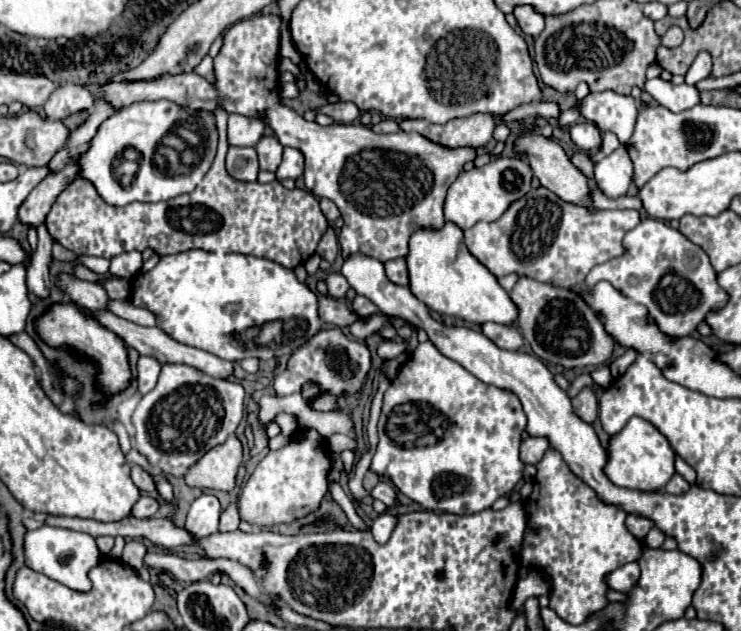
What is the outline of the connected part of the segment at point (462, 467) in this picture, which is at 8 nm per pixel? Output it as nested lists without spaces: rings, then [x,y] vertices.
[[[430,341],[418,343],[410,359],[402,365],[396,379],[384,393],[382,415],[378,423],[378,447],[370,469],[390,477],[396,489],[430,511],[446,511],[454,515],[474,515],[490,509],[502,495],[510,495],[524,477],[524,461],[520,461],[522,429],[526,417],[520,399],[508,389],[482,383],[460,363],[444,357]]]

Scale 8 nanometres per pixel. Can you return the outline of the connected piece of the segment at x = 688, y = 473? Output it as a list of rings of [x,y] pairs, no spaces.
[[[678,454],[675,455],[675,469],[680,473],[690,485],[694,485],[696,482],[696,472],[694,469],[683,460]]]

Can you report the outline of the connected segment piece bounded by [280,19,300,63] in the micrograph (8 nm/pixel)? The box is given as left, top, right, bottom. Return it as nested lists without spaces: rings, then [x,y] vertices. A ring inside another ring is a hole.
[[[282,19],[282,25],[280,25],[280,55],[282,57],[290,57],[294,63],[300,61],[300,53],[294,49],[294,41],[290,39],[290,29],[288,29],[288,21]]]

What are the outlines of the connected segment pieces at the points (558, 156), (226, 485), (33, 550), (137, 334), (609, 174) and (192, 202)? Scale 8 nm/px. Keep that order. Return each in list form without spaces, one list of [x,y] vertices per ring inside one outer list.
[[[522,131],[520,137],[518,137],[518,141],[516,141],[516,149],[526,153],[528,163],[534,169],[534,175],[540,179],[542,187],[550,189],[552,193],[556,193],[566,203],[580,205],[580,207],[586,207],[586,209],[596,211],[596,207],[592,205],[590,179],[570,161],[570,157],[564,153],[564,149],[558,143],[542,137],[542,135],[536,135],[536,133],[530,133],[530,131]]]
[[[236,435],[228,437],[222,445],[216,445],[216,449],[210,449],[188,469],[184,475],[186,483],[190,487],[200,489],[220,489],[230,491],[236,483],[236,471],[242,463],[242,445]]]
[[[40,527],[34,531],[28,531],[24,537],[24,549],[26,549],[26,565],[38,573],[44,573],[46,577],[60,581],[62,585],[76,589],[80,593],[88,593],[92,589],[92,581],[88,573],[100,565],[102,551],[98,549],[94,537],[88,537],[88,533],[72,531],[72,529],[60,529],[60,527]]]
[[[96,311],[96,313],[92,313],[92,315],[94,315],[104,327],[108,327],[108,329],[114,331],[116,335],[120,335],[128,347],[134,347],[140,355],[152,355],[152,357],[156,357],[162,365],[166,365],[166,363],[186,363],[186,365],[192,365],[192,367],[196,367],[196,369],[206,371],[206,373],[212,375],[212,377],[220,377],[220,379],[232,375],[232,363],[230,363],[230,361],[224,361],[224,359],[220,359],[220,357],[216,357],[216,355],[212,355],[212,353],[208,353],[208,351],[202,351],[202,349],[196,349],[196,347],[178,343],[178,341],[174,341],[170,335],[166,335],[160,327],[140,327],[140,325],[136,325],[136,323],[132,323],[132,321],[120,319],[118,315],[114,315],[114,313],[110,313],[110,311],[108,311],[108,313],[106,313],[106,311]]]
[[[620,145],[614,153],[594,165],[594,181],[608,197],[626,195],[632,181],[632,159],[626,145]]]
[[[216,109],[214,113],[218,123],[218,151],[214,157],[214,163],[210,171],[204,175],[200,185],[188,193],[178,195],[170,201],[160,203],[128,203],[124,207],[112,207],[102,201],[102,197],[96,193],[96,189],[84,181],[76,179],[72,181],[54,201],[50,213],[46,215],[46,229],[54,241],[58,241],[62,247],[74,251],[76,255],[94,255],[94,257],[114,257],[126,251],[144,251],[154,249],[158,255],[170,255],[180,253],[188,249],[204,249],[214,253],[246,253],[254,257],[264,257],[270,261],[280,263],[282,267],[294,269],[300,263],[306,263],[306,259],[316,253],[316,245],[326,231],[326,217],[320,211],[318,199],[304,191],[304,189],[286,189],[280,181],[272,183],[258,183],[258,181],[236,181],[224,167],[224,153],[228,151],[226,141],[226,119],[228,113],[224,109]]]

